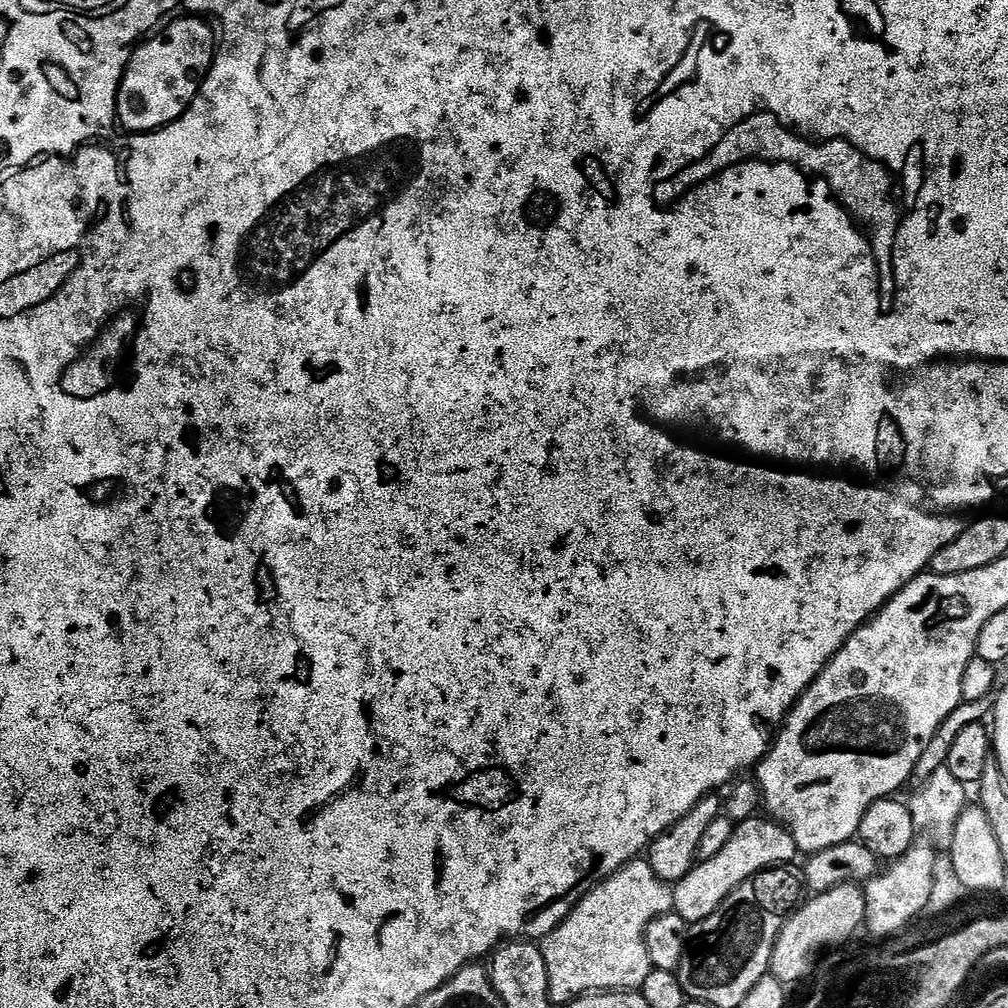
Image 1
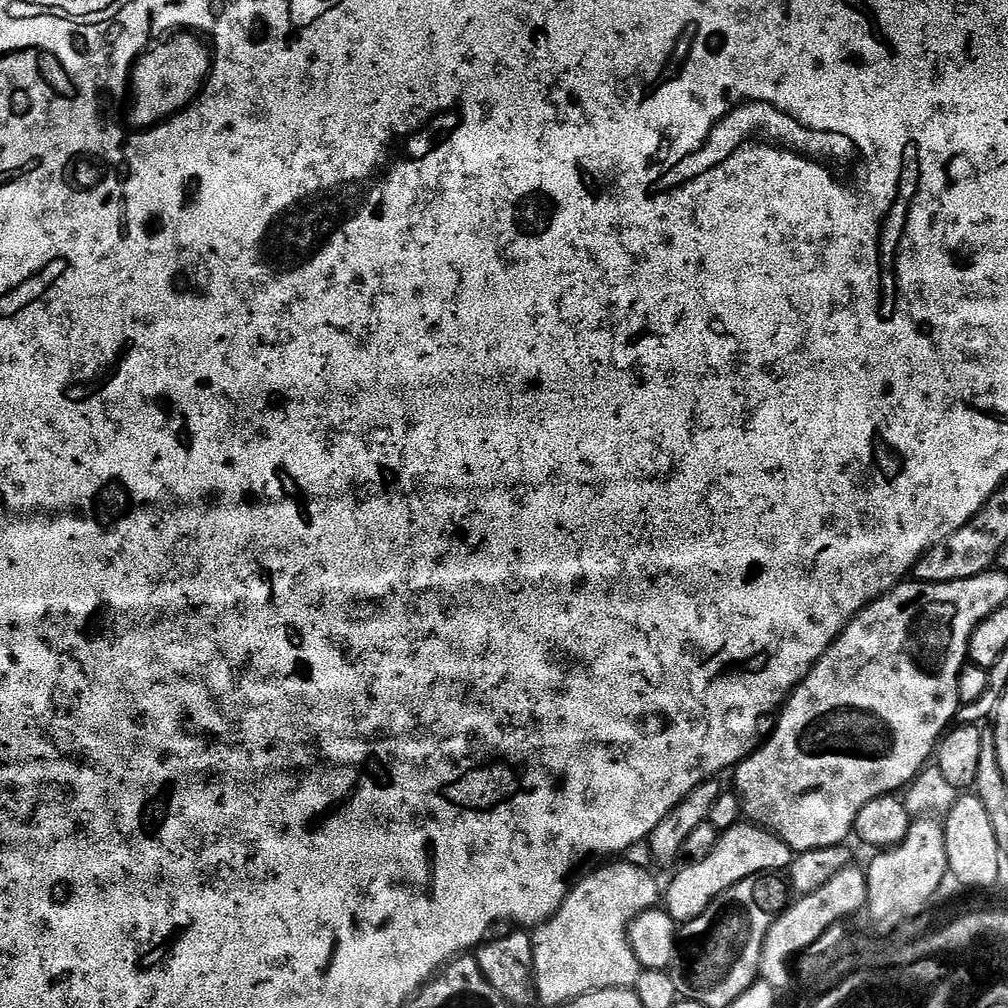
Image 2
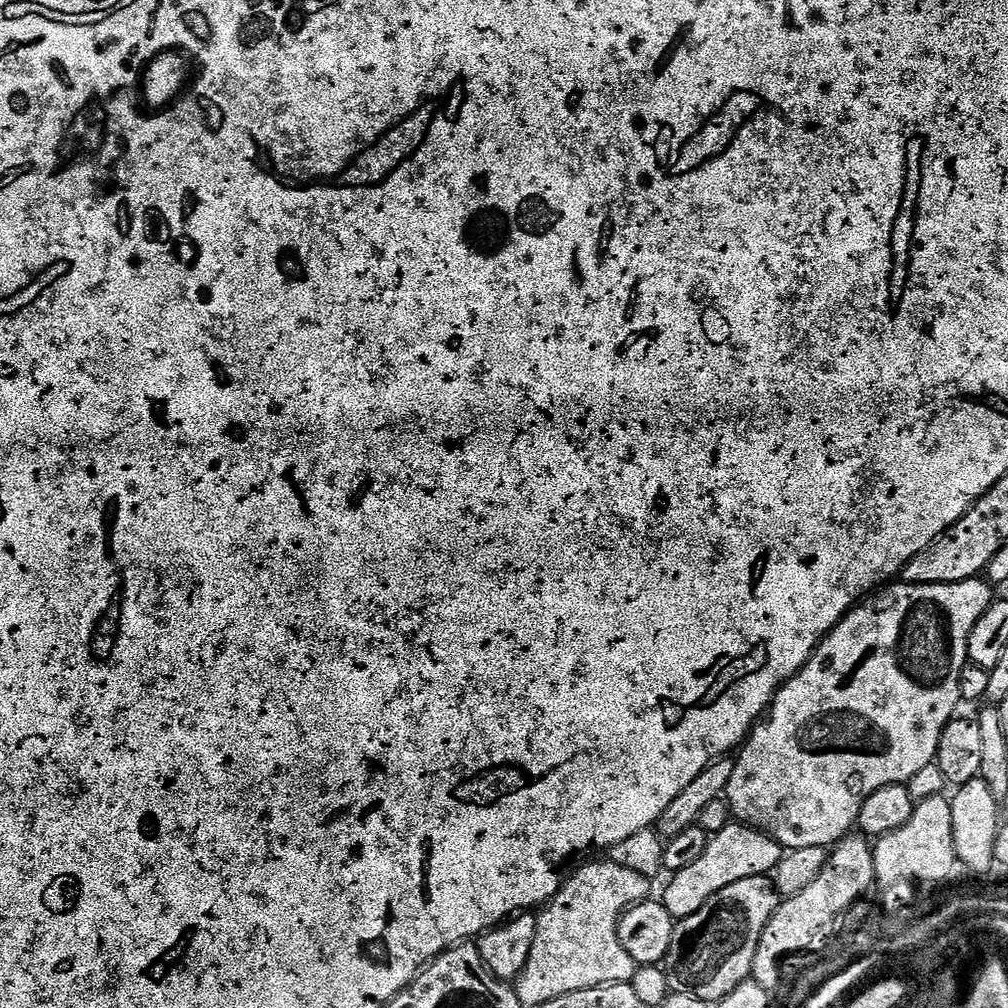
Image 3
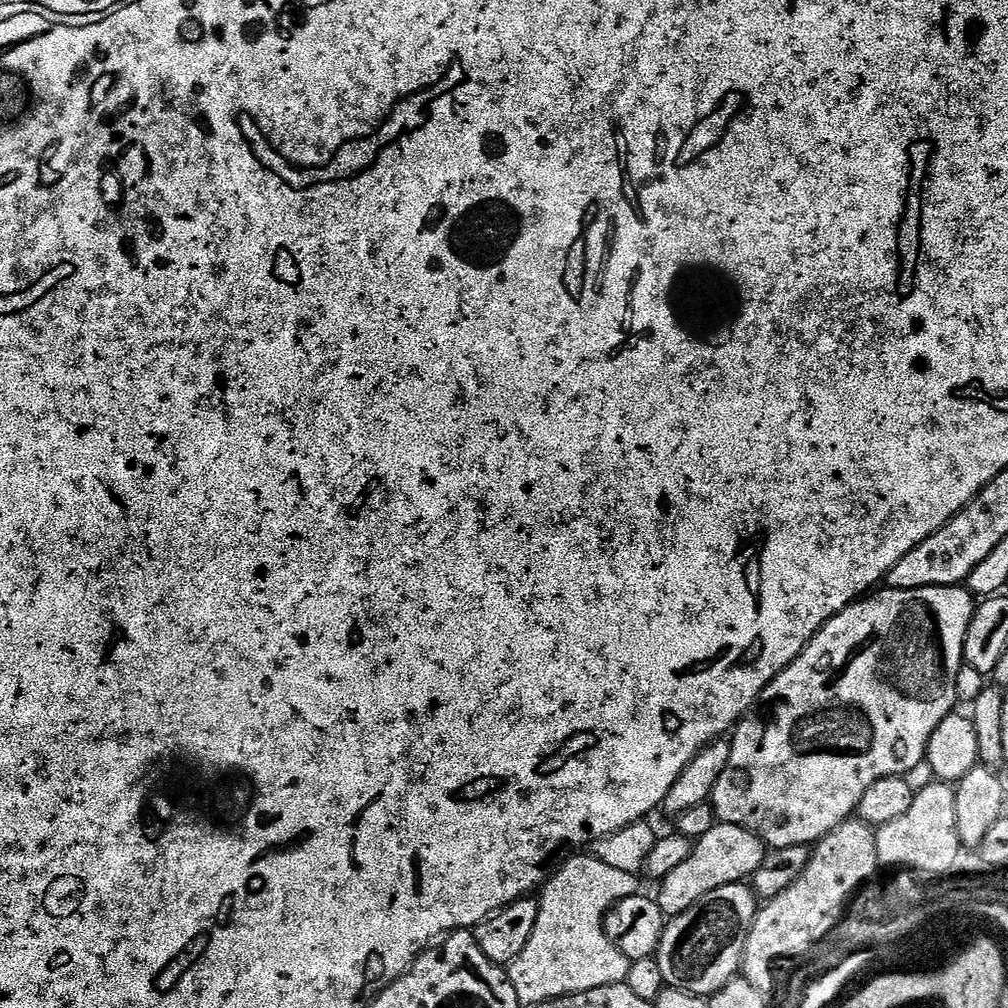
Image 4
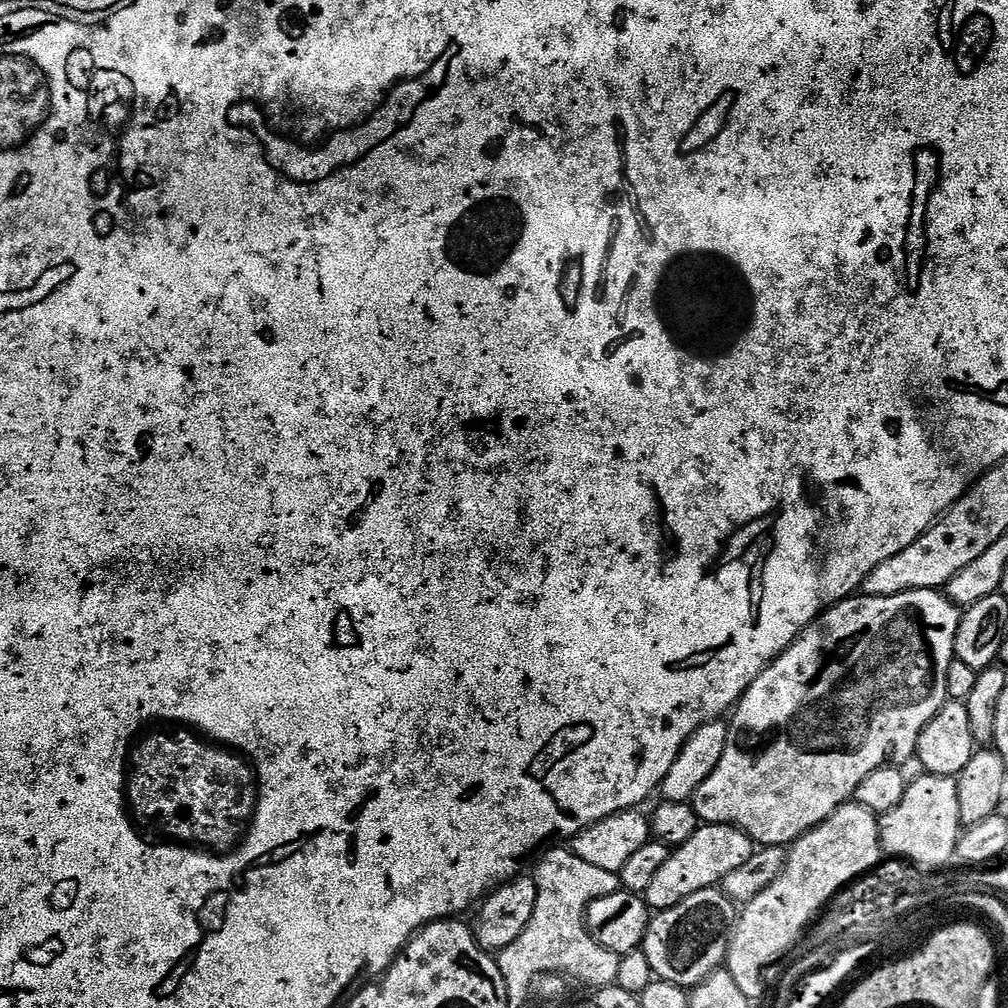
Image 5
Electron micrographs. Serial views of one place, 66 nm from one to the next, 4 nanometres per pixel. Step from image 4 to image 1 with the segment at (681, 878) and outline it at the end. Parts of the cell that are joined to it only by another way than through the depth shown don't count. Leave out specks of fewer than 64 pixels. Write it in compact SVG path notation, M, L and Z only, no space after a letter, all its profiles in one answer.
M753 818L735 825L730 842L722 846L720 853L714 854L714 858L709 860L699 861L688 871L686 878L682 878L674 885L672 894L676 903L674 910L689 926L710 918L710 914L718 910L720 903L751 876L757 876L766 868L791 865L793 863L791 860L798 856L794 838L785 825L771 818L760 819Z

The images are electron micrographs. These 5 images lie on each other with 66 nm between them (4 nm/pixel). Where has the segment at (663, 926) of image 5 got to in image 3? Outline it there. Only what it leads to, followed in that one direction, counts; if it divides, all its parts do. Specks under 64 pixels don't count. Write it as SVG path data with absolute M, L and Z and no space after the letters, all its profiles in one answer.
M768 876L742 878L742 882L734 882L726 886L726 890L718 890L702 906L702 910L694 910L684 920L676 920L676 929L670 938L670 950L663 962L663 970L668 975L668 986L678 994L694 994L694 998L702 998L709 1002L718 1002L726 998L734 989L752 975L754 954L758 950L758 942L762 938L765 926L780 907L782 898L776 892Z

